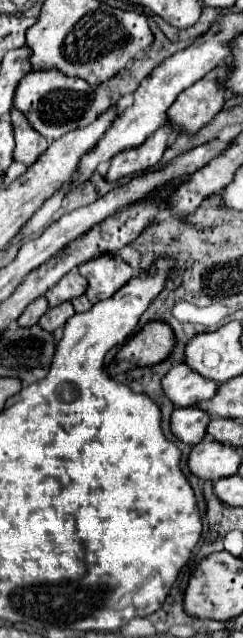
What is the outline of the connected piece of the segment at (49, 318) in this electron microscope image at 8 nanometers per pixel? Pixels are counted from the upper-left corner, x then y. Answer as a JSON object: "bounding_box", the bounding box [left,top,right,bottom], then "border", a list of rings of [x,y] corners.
{"bounding_box":[39,303,75,333],"border":[[[61,303],[59,307],[51,307],[51,309],[41,317],[39,327],[45,329],[45,331],[49,331],[49,333],[53,333],[55,329],[63,327],[71,315],[75,315],[73,305],[71,305],[71,303]]]}

